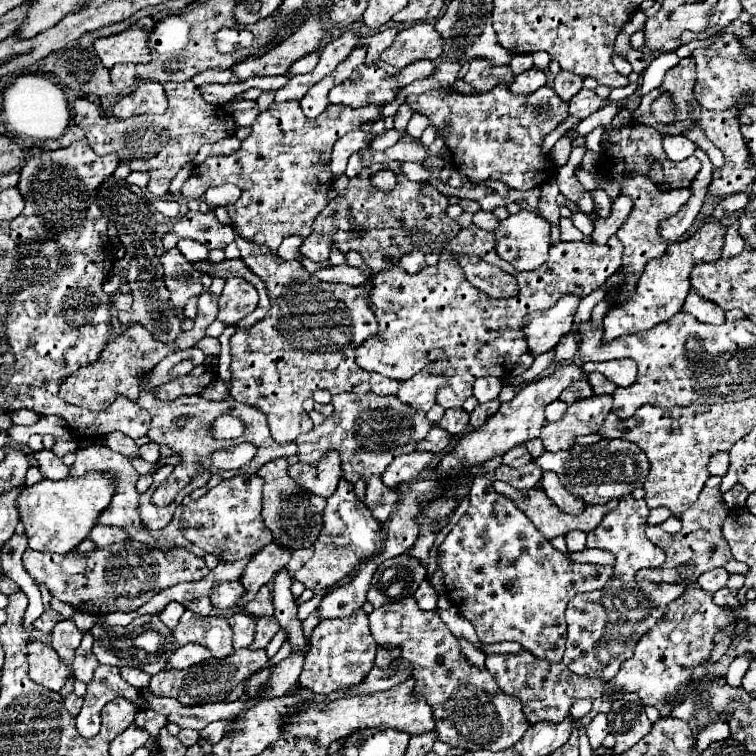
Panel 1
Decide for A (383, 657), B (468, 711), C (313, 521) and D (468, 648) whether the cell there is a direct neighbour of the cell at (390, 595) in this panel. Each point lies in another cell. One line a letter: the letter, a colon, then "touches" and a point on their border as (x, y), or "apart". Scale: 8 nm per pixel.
A: apart
B: touches (394, 601)
C: apart
D: apart

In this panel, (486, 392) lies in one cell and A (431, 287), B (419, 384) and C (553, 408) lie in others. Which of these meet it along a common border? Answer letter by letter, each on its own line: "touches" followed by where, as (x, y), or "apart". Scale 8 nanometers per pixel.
A: touches (484, 376)
B: apart
C: apart

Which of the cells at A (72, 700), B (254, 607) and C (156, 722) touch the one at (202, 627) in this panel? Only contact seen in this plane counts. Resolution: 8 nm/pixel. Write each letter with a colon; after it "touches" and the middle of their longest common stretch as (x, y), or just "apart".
A: apart
B: apart
C: apart

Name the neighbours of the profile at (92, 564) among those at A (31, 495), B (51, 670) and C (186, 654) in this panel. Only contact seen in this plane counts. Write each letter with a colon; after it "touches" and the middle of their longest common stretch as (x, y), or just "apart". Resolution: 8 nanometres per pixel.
A: touches (50, 551)
B: apart
C: apart

